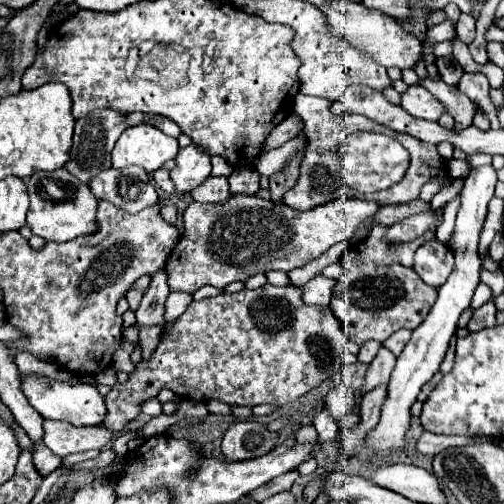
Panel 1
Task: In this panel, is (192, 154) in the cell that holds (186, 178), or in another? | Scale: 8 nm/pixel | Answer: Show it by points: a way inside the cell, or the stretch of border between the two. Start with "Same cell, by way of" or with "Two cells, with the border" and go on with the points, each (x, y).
Same cell, by way of (186, 166)

